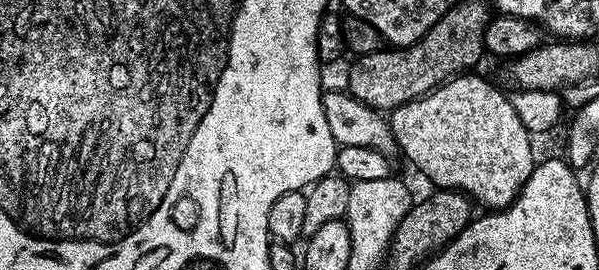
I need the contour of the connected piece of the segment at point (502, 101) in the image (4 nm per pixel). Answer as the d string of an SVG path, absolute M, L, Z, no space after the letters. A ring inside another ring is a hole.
M462 73L447 83L442 83L440 87L430 91L428 95L420 98L413 99L409 103L404 103L401 107L393 108L391 114L388 116L389 128L393 130L393 136L397 142L400 154L406 155L431 182L437 183L438 188L452 189L454 191L463 191L469 196L470 200L482 203L482 208L485 209L500 209L503 207L510 207L517 199L517 195L523 189L525 182L531 177L533 168L535 166L535 158L533 159L533 143L531 134L526 129L519 117L516 115L515 109L512 107L512 101L508 94L503 93L497 87L492 87L485 79L480 79L477 73Z

